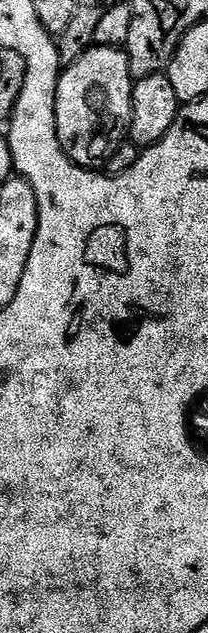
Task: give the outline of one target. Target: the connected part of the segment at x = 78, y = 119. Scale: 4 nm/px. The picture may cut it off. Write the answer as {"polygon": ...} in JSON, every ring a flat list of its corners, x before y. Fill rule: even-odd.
{"polygon":[[92,46,82,53,78,61,67,64,61,70,56,94,56,132,62,149,72,158,77,167,95,168,95,163,103,164,125,142,128,127,132,124,132,85,134,76,128,56,118,47]]}

